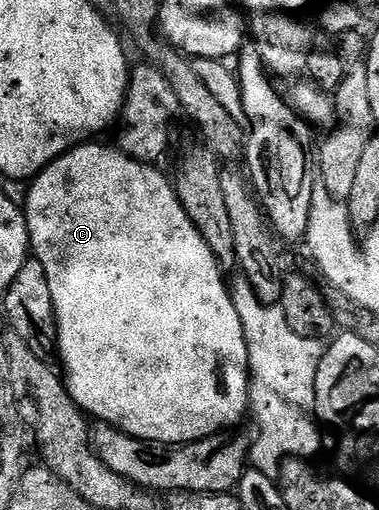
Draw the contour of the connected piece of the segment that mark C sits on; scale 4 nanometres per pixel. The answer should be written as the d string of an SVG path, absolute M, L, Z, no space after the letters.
M81 144L68 151L67 154L60 158L55 158L47 166L47 168L35 178L31 179L28 190L28 203L23 203L22 209L24 218L28 221L28 241L30 243L31 253L34 255L35 261L42 264L42 268L46 272L46 280L50 280L50 296L54 296L54 310L56 312L56 336L58 339L58 358L64 361L63 377L66 379L66 385L70 396L76 401L77 406L84 411L85 415L91 416L97 423L113 426L118 428L124 434L129 434L132 438L137 438L143 442L159 444L161 446L185 446L188 442L197 442L203 438L208 438L211 434L219 434L227 431L229 428L236 428L240 421L249 413L249 364L248 364L248 345L246 344L246 336L242 328L242 320L238 316L238 312L232 303L232 295L230 293L229 283L224 283L226 278L225 271L220 269L220 264L214 252L211 251L210 245L200 235L199 228L192 222L190 216L183 208L180 202L180 195L177 194L175 185L168 180L162 171L156 170L155 165L139 162L134 160L128 154L123 154L118 148L112 150L108 146L92 146L96 144Z

